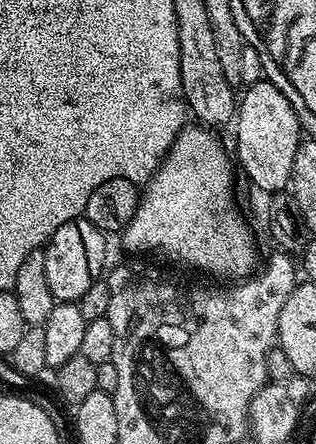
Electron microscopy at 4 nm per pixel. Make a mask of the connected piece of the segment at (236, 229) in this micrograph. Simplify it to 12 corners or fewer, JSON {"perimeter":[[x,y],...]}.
{"perimeter":[[183,127],[120,233],[130,252],[246,278],[232,156]]}

